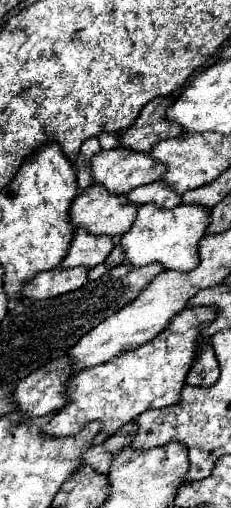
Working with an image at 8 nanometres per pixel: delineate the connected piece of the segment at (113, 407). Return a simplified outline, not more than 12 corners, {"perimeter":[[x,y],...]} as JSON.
{"perimeter":[[212,308],[182,310],[164,334],[66,382],[44,426],[90,420],[104,442],[150,408],[180,402]]}

